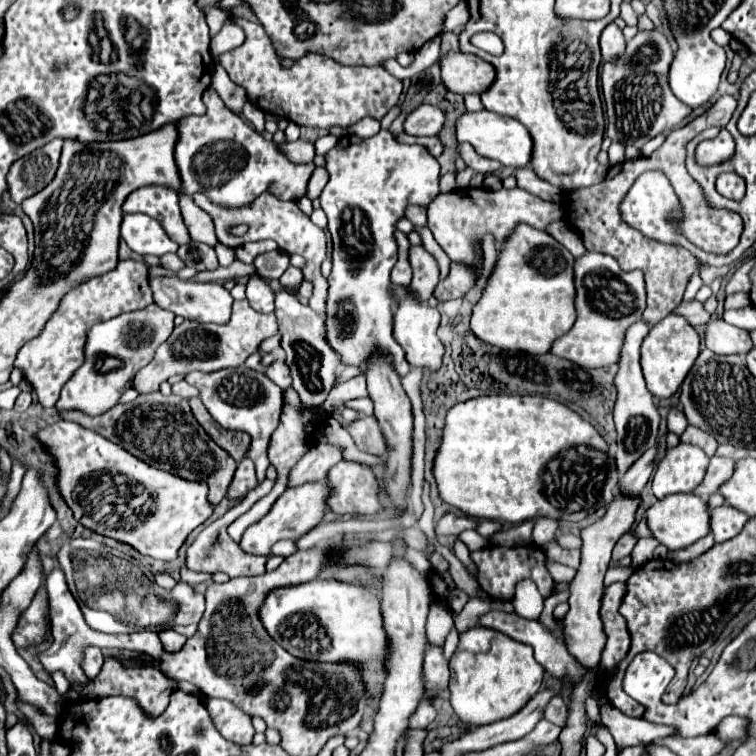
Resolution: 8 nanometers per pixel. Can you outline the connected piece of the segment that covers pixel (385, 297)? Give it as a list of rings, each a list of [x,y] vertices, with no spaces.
[[[380,129],[374,137],[370,139],[358,139],[356,135],[348,135],[348,137],[342,137],[338,141],[338,145],[334,149],[330,149],[326,153],[326,171],[330,175],[322,195],[320,195],[320,203],[322,203],[322,209],[328,217],[328,231],[332,235],[332,241],[334,241],[334,251],[332,251],[332,271],[330,271],[330,277],[328,277],[328,301],[326,301],[326,341],[330,343],[330,347],[340,355],[342,363],[344,365],[354,365],[354,367],[360,367],[362,371],[366,371],[366,365],[370,361],[370,357],[376,353],[376,351],[382,351],[386,355],[392,357],[392,363],[394,363],[394,369],[400,377],[404,377],[410,370],[410,365],[406,361],[405,353],[402,351],[402,347],[396,343],[396,339],[392,337],[392,327],[394,327],[394,309],[398,307],[398,299],[394,297],[392,293],[392,283],[390,283],[390,271],[392,267],[396,265],[396,241],[394,241],[394,223],[404,215],[404,207],[414,203],[414,205],[424,205],[428,207],[428,203],[438,195],[438,179],[440,179],[440,165],[434,157],[430,157],[430,153],[426,153],[426,149],[422,145],[402,145],[398,143],[390,131],[386,129]]]

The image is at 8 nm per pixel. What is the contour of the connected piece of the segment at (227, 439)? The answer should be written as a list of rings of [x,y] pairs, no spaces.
[[[198,397],[190,399],[190,409],[192,409],[192,415],[196,417],[196,421],[204,427],[204,431],[216,441],[216,445],[222,447],[230,457],[234,457],[234,461],[240,463],[246,455],[246,449],[250,447],[250,435],[240,433],[240,431],[226,431],[226,429],[218,427],[214,423],[214,419],[210,417],[210,413],[206,413],[206,409]]]

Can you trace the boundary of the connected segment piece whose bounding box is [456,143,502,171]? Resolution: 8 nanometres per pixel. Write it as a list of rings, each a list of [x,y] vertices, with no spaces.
[[[460,143],[460,145],[456,147],[456,151],[458,151],[458,157],[460,157],[468,167],[472,167],[472,169],[488,169],[488,171],[492,171],[492,169],[500,169],[500,167],[502,167],[498,161],[490,161],[490,159],[486,159],[486,157],[480,157],[480,155],[474,151],[472,145]]]

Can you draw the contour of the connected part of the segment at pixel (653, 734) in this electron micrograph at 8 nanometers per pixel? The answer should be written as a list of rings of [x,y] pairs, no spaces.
[[[612,705],[600,707],[600,721],[610,729],[618,747],[632,747],[653,742],[657,737],[664,738],[676,733],[674,727],[656,725],[644,719],[626,717]]]

